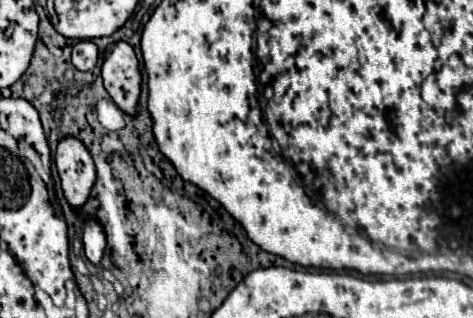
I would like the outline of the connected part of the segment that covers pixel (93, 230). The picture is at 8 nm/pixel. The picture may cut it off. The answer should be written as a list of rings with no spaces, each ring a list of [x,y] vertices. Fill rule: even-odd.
[[[87,219],[85,233],[83,233],[83,245],[85,245],[87,259],[97,265],[101,261],[101,257],[103,257],[105,233],[103,233],[103,227],[95,219]]]

